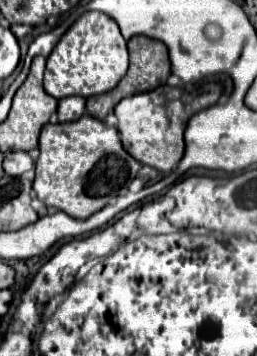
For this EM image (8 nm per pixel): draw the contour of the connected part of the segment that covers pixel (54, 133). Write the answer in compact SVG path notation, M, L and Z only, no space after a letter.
M84 114L82 118L74 122L64 124L46 124L40 132L40 156L35 162L35 178L33 180L33 194L38 200L42 200L48 208L56 208L66 212L72 218L88 218L94 212L102 210L106 204L116 202L118 192L122 186L126 186L130 180L134 180L136 172L140 170L140 162L136 162L120 144L118 130L108 128L102 120L92 118Z

